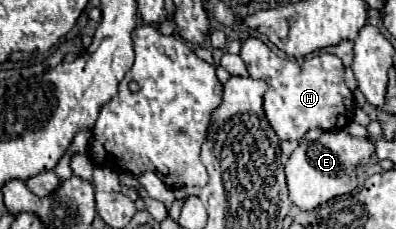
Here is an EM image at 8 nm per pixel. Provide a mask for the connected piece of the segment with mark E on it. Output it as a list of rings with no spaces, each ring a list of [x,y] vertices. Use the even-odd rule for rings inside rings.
[[[327,131],[315,141],[301,141],[285,163],[289,199],[305,209],[317,209],[321,203],[347,195],[357,187],[357,171],[371,159],[373,145],[367,139],[349,137],[345,131]]]

